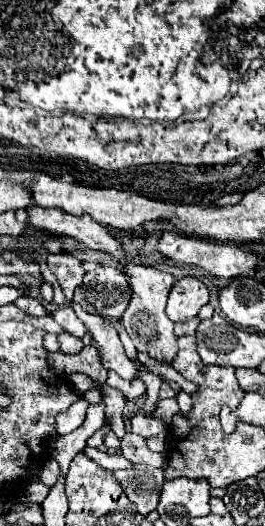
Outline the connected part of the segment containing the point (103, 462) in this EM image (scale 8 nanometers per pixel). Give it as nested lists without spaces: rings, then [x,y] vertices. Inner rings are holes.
[[[85,447],[85,452],[89,458],[92,458],[98,465],[106,468],[110,471],[119,469],[130,469],[133,468],[134,464],[129,460],[125,459],[121,455],[110,455],[108,453],[95,453],[90,451],[89,447]]]

